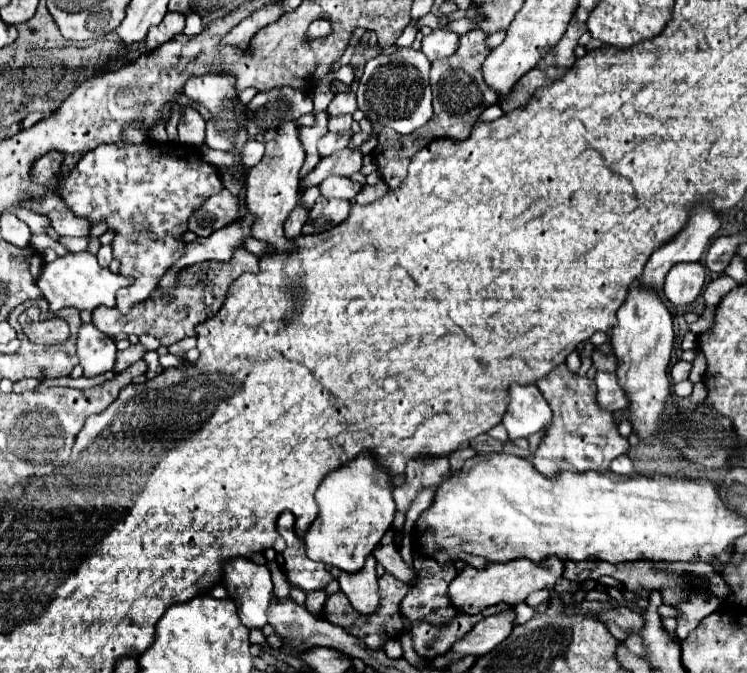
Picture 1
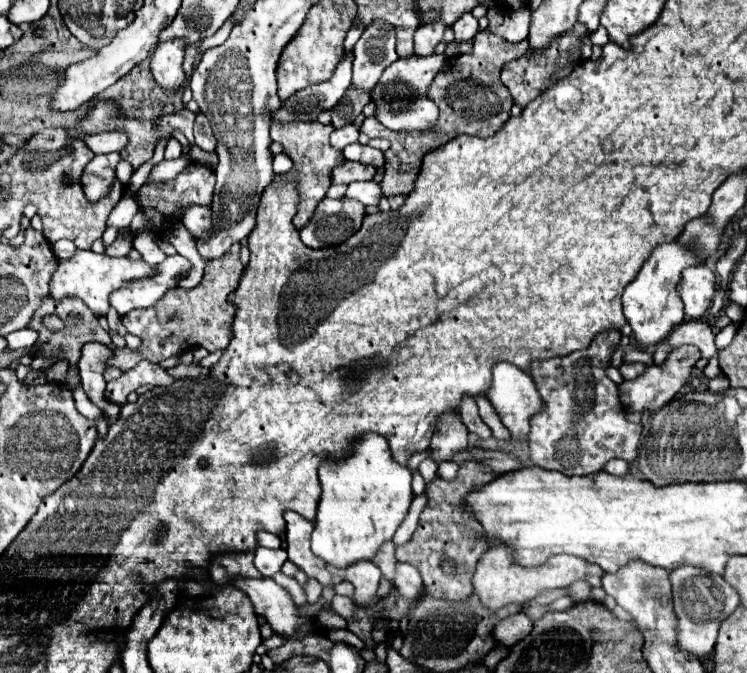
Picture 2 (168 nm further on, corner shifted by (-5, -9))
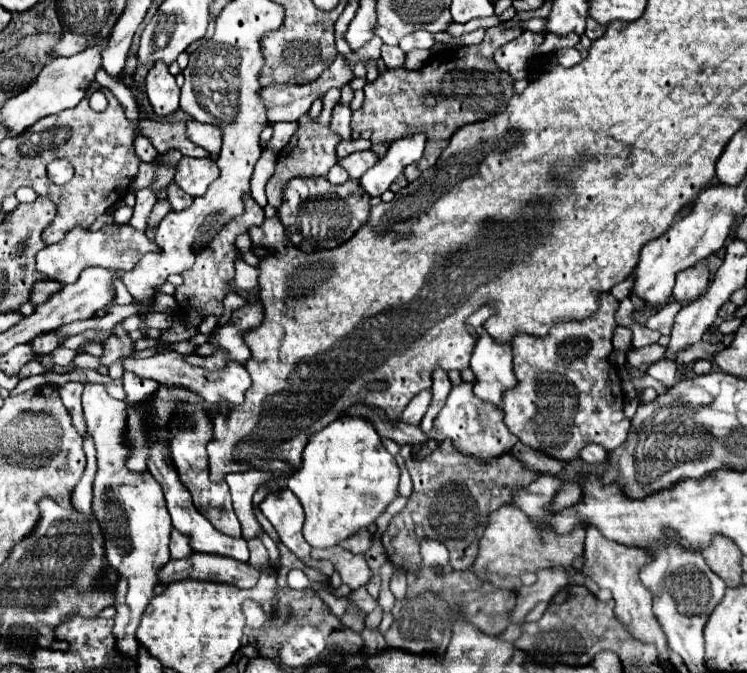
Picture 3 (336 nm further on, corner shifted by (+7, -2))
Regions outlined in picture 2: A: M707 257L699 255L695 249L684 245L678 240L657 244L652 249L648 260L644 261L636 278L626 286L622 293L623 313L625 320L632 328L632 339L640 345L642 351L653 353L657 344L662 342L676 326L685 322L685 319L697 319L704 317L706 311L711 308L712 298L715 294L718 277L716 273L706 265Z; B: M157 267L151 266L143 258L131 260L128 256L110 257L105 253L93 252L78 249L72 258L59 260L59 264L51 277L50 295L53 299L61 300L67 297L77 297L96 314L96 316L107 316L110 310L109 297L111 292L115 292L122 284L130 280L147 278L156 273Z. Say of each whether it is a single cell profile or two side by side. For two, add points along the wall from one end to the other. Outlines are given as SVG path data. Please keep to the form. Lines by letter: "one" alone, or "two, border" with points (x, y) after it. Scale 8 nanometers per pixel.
A: two, border (703, 265), (688, 266), (681, 272), (678, 293), (682, 300), (683, 312), (686, 317)
B: one

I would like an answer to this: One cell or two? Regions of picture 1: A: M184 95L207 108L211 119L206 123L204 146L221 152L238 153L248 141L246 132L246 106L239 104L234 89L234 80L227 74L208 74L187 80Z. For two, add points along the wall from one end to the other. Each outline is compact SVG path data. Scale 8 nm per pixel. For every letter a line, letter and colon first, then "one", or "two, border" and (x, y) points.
A: one

